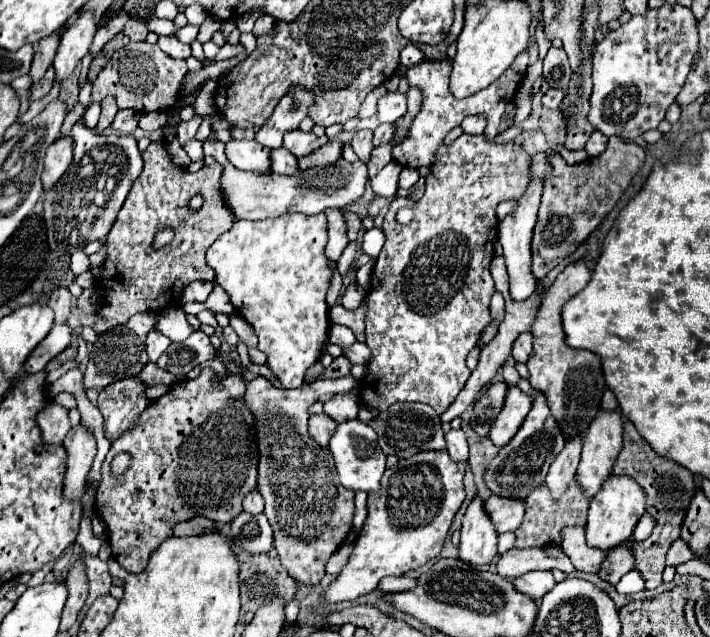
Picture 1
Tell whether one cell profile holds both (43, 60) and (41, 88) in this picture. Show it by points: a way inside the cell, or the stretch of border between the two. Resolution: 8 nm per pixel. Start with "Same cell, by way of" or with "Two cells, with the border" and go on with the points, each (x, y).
Two cells, with the border (34, 83), (37, 83), (39, 82), (39, 80), (42, 80), (43, 76), (45, 75), (45, 72), (47, 72), (47, 70), (50, 67), (52, 67)

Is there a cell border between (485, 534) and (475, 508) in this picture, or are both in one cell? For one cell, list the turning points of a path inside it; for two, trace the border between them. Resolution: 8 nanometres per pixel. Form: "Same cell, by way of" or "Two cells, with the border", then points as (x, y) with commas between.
Same cell, by way of (477, 525)

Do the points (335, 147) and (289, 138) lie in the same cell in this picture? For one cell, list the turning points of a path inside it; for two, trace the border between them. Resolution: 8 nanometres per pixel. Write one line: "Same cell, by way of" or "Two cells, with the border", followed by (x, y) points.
Two cells, with the border (297, 157), (311, 154), (311, 152), (314, 152), (328, 141)

